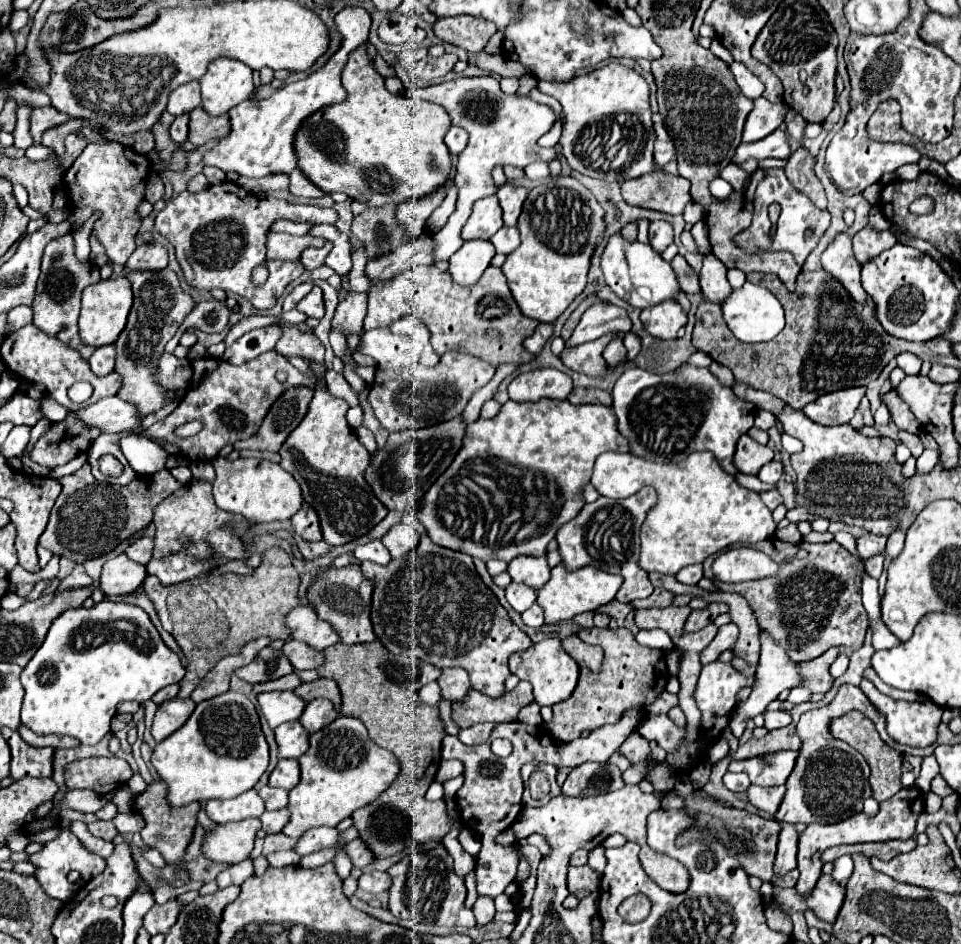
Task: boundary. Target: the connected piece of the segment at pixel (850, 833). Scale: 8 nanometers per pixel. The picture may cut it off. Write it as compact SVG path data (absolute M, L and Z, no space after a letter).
M911 786L911 788L901 788L893 798L889 798L887 802L881 802L879 804L879 812L875 816L867 816L865 812L859 812L859 814L853 814L837 824L809 824L807 830L801 834L799 838L799 854L797 854L797 862L799 862L799 882L797 882L797 890L799 894L809 894L819 876L821 876L821 868L823 868L823 862L821 862L821 854L827 850L827 848L833 848L833 846L841 846L841 844L861 844L861 842L887 842L887 840L907 840L907 838L913 838L915 834L915 824L917 824L917 818L919 814L925 810L923 806L923 798L925 794L917 788L917 786Z

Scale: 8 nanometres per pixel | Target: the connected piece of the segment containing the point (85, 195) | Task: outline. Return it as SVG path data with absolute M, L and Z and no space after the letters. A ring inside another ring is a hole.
M119 142L89 144L83 154L73 162L73 166L65 172L65 186L71 204L89 206L103 212L101 220L95 222L95 232L113 264L125 266L127 258L135 250L135 238L141 228L137 208L145 200L145 180L149 172L151 160ZM71 176L75 176L75 184L71 182Z

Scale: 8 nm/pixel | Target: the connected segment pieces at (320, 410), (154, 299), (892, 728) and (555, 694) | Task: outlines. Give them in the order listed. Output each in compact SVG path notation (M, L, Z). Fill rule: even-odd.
M319 380L319 390L311 400L305 418L279 450L281 466L295 476L301 486L303 500L317 510L323 540L331 546L341 546L365 536L387 516L387 508L375 498L371 486L363 478L371 454L347 424L347 410L349 404L335 398L327 390L325 380Z
M169 268L127 270L125 278L133 284L133 308L129 312L129 320L123 334L115 342L117 348L115 372L123 376L123 386L117 396L131 402L139 410L139 414L147 416L185 395L185 390L177 390L164 399L165 390L161 386L155 386L155 378L151 378L151 366L155 366L159 354L163 354L165 350L165 344L175 336L185 316L195 308L195 302L189 294L181 290L177 274Z
M865 680L859 684L861 690L867 694L867 698L877 706L879 712L885 714L887 718L887 732L889 736L899 742L899 744L907 744L907 746L915 746L915 748L925 748L925 746L931 746L935 740L937 740L937 726L941 722L941 714L943 714L943 708L941 706L935 706L933 702L903 702L903 700L893 700L885 694L881 694L871 680Z
M547 638L539 644L533 644L531 648L511 654L509 658L509 670L521 680L527 680L533 684L533 694L535 702L539 706L553 706L557 702L563 702L569 698L569 694L575 690L577 676L579 676L579 666L577 662L563 650L559 638Z

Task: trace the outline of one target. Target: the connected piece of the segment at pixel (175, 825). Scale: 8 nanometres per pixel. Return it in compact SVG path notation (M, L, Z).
M153 782L147 786L147 790L137 798L135 812L139 812L145 820L145 828L141 830L141 838L147 846L159 850L167 864L177 864L183 858L183 852L193 836L193 828L197 824L197 812L199 802L191 802L187 806L175 808L167 802L167 784L165 782Z

